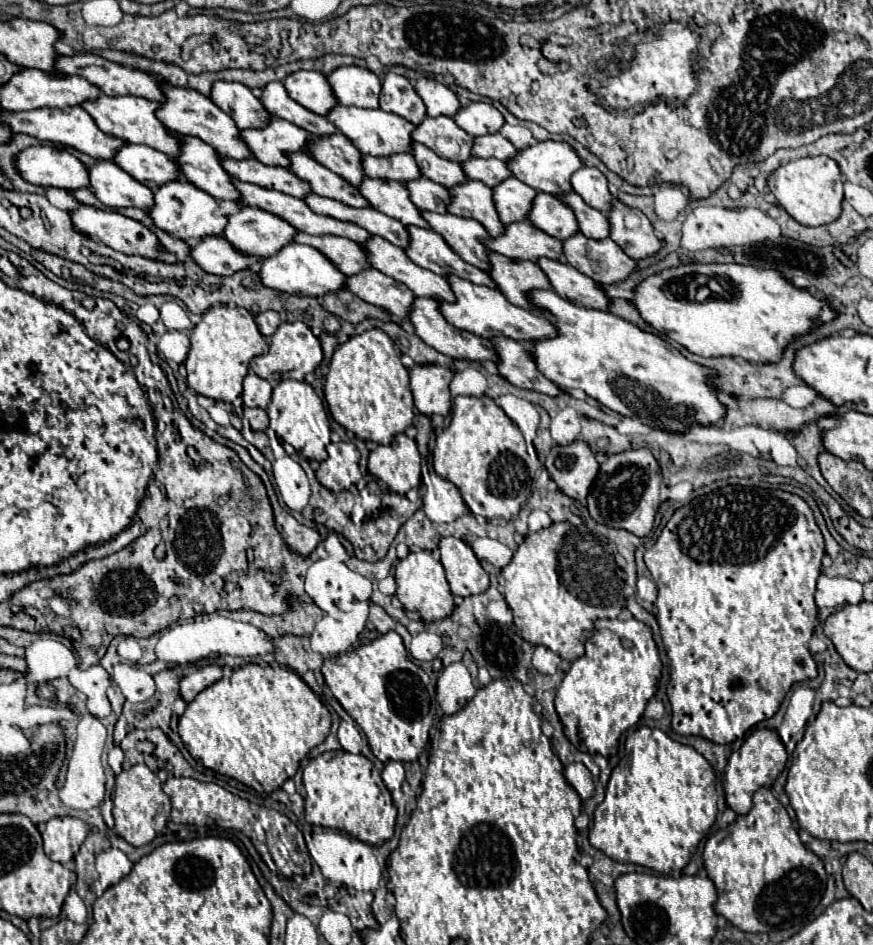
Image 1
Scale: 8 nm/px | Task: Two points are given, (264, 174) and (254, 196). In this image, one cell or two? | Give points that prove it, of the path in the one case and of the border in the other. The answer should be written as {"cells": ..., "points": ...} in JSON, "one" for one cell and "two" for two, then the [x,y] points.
{"cells":"two","points":[[235,181],[249,182],[250,184],[258,185],[265,189],[274,189],[303,200]]}

